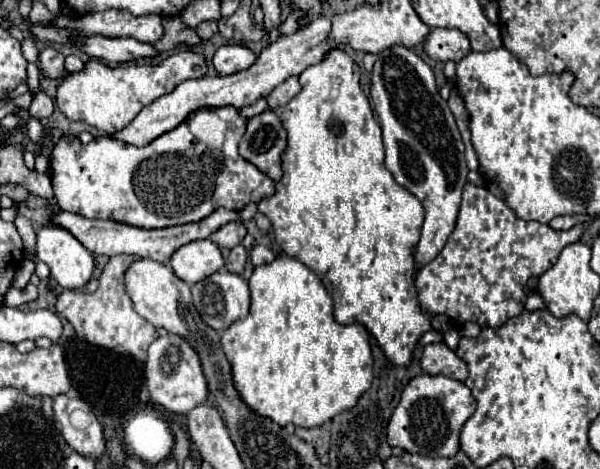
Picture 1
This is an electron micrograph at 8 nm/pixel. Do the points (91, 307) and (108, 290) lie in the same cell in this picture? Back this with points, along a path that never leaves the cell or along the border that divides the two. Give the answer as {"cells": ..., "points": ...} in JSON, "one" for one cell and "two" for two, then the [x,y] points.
{"cells":"one","points":[[97,295]]}

